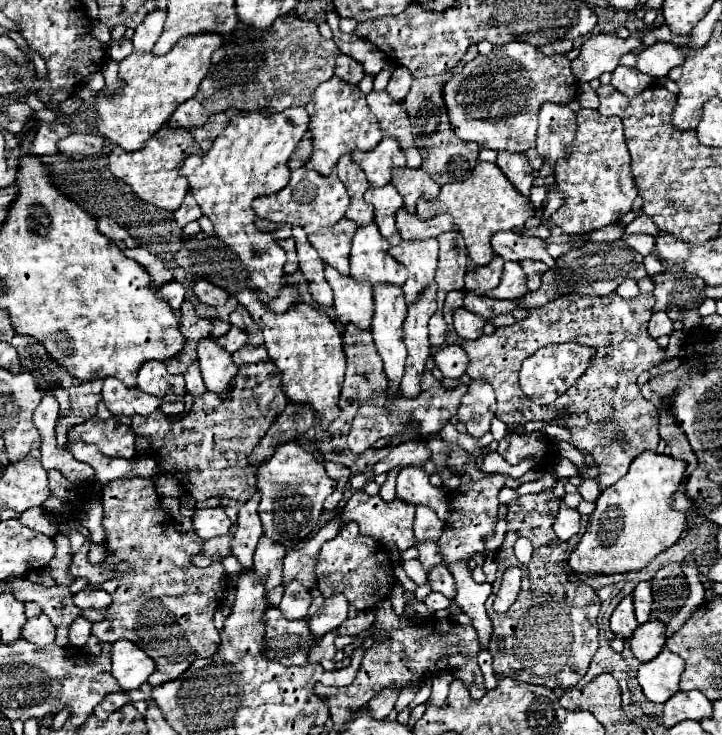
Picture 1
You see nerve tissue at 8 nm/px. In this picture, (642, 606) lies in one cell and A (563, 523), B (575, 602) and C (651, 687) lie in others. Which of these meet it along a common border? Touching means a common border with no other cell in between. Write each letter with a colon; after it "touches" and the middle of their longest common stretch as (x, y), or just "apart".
A: apart
B: apart
C: apart

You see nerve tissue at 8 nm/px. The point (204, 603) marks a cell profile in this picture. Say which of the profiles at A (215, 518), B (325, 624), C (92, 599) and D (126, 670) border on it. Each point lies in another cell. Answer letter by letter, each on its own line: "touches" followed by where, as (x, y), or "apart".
A: touches (197, 534)
B: apart
C: touches (111, 600)
D: touches (143, 650)

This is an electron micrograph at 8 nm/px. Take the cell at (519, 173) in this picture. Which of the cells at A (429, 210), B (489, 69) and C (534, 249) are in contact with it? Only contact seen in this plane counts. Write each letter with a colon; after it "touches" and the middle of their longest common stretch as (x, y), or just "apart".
A: touches (510, 182)
B: touches (512, 152)
C: apart

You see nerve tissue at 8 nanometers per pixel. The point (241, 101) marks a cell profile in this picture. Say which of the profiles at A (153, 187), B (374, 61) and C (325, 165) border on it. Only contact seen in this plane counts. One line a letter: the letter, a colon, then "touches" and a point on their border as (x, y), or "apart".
A: touches (180, 127)
B: touches (336, 46)
C: touches (317, 86)

